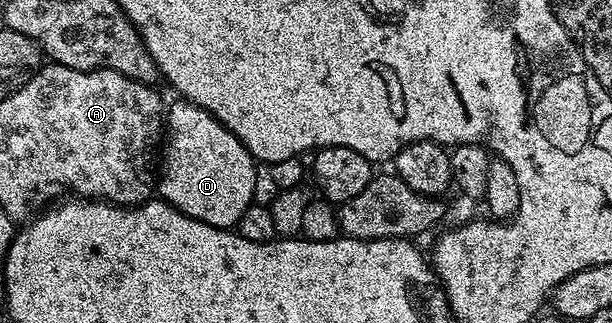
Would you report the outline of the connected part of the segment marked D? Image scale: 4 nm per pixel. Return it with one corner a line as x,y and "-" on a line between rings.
178,98
171,106
169,103
156,184
157,193
167,204
194,220
231,229
253,203
256,167
243,143
210,112
185,98

